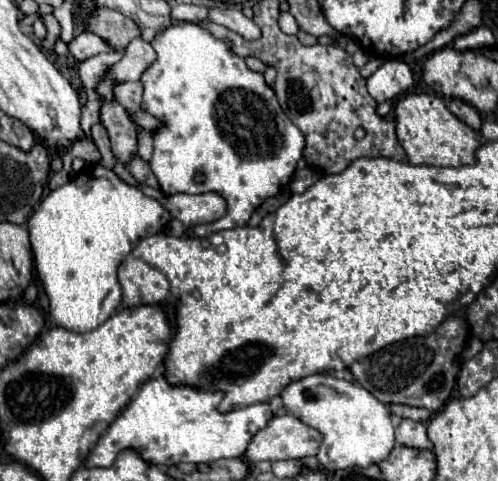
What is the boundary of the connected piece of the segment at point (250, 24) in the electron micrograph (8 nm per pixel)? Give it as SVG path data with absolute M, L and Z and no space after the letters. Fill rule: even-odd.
M210 8L210 14L208 14L208 20L210 22L216 22L216 24L222 24L226 28L230 28L232 32L240 34L242 38L246 40L258 40L260 38L260 28L254 20L246 18L242 12L238 10L222 10L222 8Z

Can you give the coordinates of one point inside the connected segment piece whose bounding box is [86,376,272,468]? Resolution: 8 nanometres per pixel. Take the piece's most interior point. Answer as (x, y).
(164, 425)

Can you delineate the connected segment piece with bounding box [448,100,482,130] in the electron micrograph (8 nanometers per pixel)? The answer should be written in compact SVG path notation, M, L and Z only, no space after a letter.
M450 100L450 102L448 102L448 110L450 110L456 118L460 118L464 124L468 124L472 130L480 130L482 120L480 120L480 114L476 112L474 106L466 104L464 100Z

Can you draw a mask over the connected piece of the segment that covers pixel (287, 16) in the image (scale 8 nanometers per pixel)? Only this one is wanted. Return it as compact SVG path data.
M280 12L280 28L286 32L286 34L296 34L298 32L298 24L294 20L294 16L290 12Z

